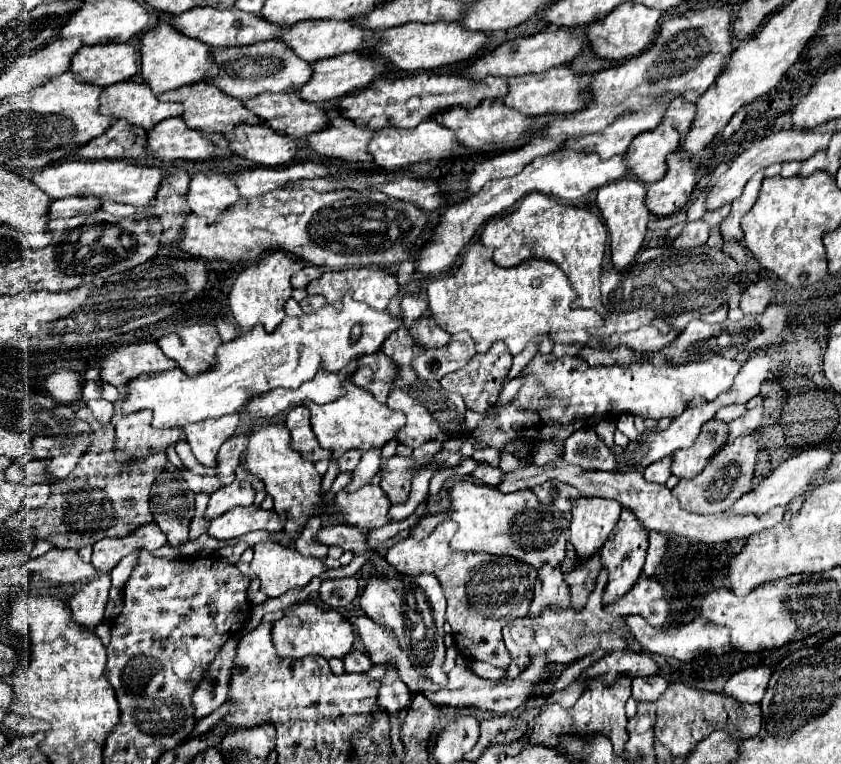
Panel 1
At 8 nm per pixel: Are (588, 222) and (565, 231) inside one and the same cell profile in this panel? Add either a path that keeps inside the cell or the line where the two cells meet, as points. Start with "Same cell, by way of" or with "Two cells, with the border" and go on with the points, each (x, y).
Same cell, by way of (589, 219), (582, 215), (578, 225)

